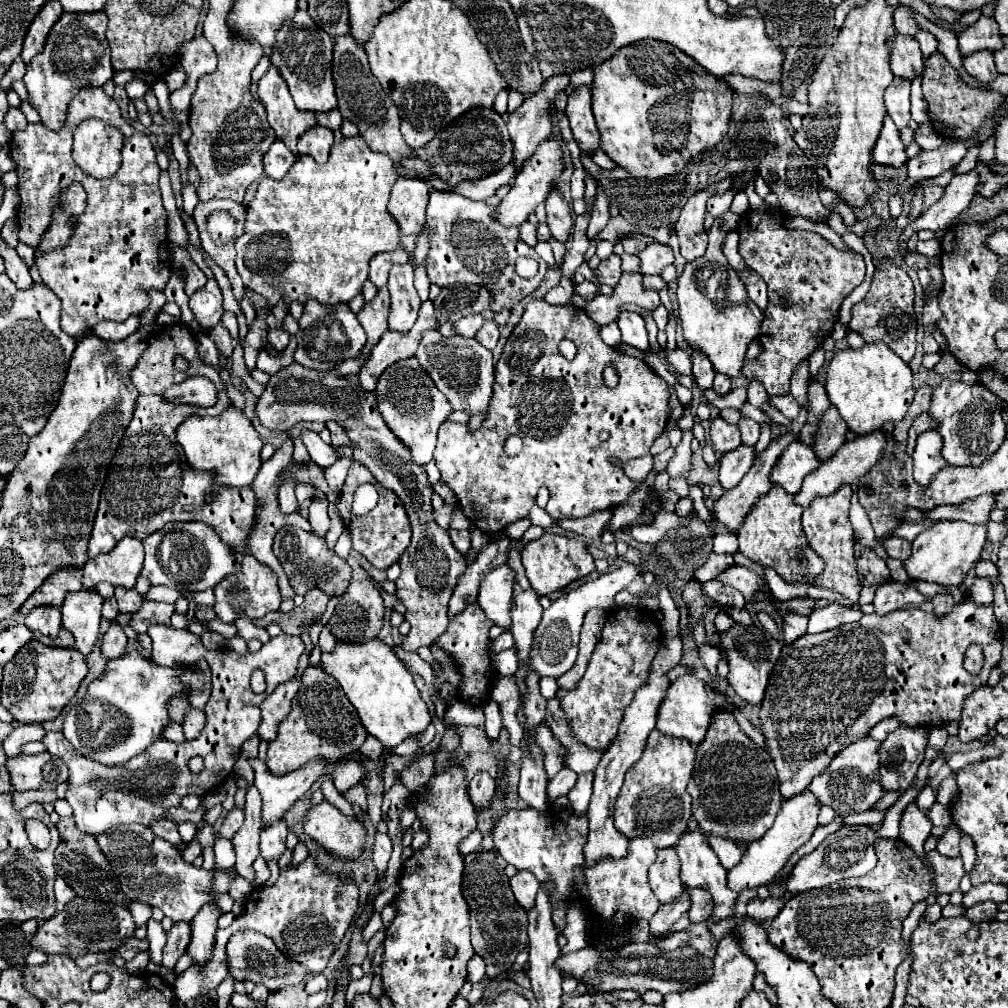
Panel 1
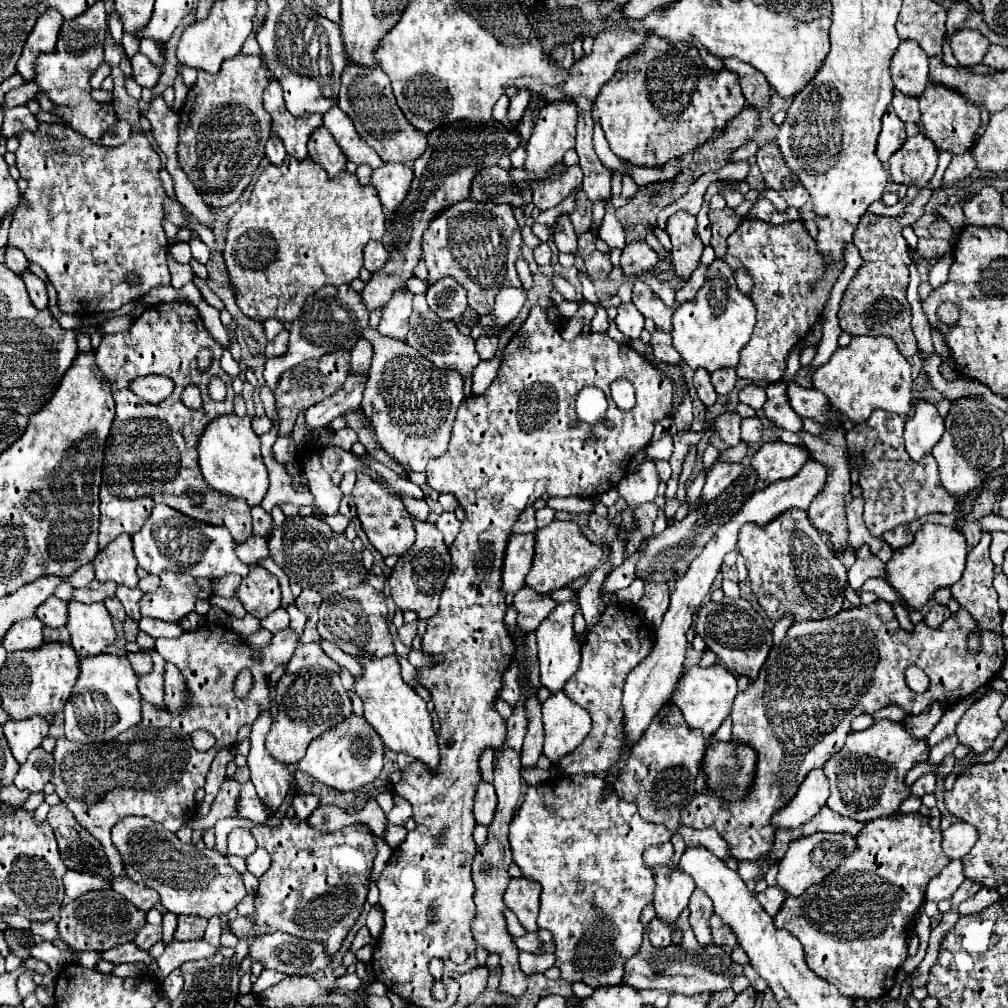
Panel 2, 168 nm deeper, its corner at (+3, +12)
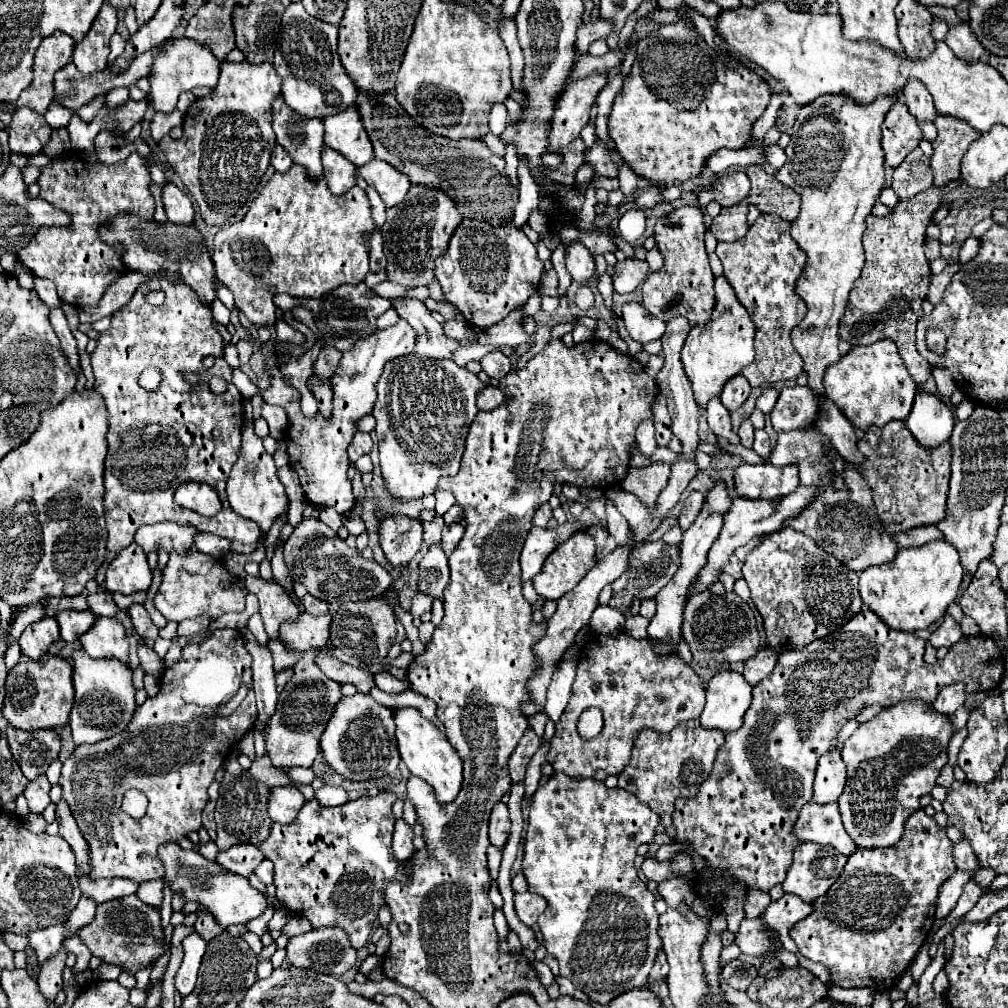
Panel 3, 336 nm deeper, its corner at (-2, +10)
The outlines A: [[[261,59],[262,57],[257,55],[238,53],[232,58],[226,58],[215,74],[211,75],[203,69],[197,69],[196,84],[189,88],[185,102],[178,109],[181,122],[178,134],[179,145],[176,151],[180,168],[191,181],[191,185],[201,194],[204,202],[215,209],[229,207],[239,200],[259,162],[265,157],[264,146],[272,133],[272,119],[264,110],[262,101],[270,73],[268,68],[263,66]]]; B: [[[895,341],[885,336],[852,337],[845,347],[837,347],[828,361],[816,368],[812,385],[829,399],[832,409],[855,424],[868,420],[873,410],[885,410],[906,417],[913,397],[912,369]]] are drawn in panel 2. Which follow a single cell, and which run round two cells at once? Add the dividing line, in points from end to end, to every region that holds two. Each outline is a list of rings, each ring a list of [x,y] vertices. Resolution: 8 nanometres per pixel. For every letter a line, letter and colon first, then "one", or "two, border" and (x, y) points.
A: one
B: one

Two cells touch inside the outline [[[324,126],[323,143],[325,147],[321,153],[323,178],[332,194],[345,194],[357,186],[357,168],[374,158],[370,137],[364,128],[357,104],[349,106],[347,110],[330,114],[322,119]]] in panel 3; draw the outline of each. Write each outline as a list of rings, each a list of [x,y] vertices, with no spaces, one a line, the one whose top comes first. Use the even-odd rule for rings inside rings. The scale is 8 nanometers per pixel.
[[[357,104],[347,110],[330,114],[322,119],[325,147],[340,153],[354,166],[366,164],[374,158],[370,137],[364,128]]]
[[[324,147],[321,153],[323,178],[332,194],[345,194],[357,186],[357,169],[346,158],[330,148]]]

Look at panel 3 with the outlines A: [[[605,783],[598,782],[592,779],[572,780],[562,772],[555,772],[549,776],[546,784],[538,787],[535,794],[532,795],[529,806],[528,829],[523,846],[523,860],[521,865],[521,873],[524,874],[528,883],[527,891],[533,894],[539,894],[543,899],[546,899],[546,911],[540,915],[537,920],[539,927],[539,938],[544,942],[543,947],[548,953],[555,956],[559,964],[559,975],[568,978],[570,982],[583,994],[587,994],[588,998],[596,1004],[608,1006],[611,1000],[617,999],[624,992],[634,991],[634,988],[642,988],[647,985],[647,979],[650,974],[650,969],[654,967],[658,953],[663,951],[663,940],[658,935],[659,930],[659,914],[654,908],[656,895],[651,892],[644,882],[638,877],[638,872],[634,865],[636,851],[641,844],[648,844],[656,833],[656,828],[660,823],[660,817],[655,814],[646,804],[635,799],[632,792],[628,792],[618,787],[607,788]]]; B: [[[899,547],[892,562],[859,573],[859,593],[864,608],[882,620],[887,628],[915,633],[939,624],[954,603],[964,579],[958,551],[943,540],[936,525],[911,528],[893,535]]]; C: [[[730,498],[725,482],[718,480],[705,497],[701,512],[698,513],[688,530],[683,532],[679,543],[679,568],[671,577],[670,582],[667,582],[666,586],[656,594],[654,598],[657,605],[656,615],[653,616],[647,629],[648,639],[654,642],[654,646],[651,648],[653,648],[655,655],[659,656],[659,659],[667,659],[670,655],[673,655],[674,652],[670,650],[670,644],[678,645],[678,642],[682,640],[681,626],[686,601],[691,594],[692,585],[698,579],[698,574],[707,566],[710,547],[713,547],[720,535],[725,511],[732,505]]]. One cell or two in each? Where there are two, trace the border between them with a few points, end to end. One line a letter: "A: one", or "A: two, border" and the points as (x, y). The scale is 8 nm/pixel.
A: one
B: two, border (942, 539), (924, 543), (920, 546), (899, 548)
C: one

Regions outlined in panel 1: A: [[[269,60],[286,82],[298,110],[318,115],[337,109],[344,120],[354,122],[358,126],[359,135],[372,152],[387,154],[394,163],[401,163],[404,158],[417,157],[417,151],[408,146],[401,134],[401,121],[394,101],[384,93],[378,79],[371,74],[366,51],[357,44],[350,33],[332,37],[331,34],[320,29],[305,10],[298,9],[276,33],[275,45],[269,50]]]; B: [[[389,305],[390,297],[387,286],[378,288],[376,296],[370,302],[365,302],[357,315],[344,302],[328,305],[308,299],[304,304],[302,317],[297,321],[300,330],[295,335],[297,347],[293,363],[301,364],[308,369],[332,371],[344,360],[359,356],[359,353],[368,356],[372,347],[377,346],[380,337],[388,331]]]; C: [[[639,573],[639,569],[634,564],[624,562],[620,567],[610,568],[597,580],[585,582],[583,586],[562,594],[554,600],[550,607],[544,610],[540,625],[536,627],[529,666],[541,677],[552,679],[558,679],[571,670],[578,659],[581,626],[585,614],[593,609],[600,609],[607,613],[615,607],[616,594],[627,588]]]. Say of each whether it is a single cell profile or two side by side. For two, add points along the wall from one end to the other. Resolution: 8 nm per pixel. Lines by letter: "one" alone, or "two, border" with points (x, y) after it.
A: two, border (335, 37), (332, 50), (331, 76), (337, 108)
B: two, border (357, 315), (357, 320), (366, 334), (361, 352)
C: one

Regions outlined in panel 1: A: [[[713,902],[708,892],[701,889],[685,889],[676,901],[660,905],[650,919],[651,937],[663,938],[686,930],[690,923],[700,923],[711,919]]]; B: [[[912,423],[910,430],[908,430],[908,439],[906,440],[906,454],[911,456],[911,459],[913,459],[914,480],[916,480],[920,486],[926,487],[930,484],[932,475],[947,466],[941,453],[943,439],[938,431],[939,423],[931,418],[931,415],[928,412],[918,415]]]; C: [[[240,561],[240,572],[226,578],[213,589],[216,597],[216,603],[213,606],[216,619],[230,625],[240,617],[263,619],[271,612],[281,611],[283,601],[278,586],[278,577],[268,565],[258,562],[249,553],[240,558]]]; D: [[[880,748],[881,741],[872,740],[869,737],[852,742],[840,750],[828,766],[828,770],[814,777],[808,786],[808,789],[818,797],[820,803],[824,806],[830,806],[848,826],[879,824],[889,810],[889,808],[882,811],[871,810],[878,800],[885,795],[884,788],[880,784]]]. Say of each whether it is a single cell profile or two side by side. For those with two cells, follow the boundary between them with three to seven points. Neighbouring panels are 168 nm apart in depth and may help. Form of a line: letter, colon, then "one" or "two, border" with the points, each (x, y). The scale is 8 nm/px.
A: two, border (689, 889), (690, 905), (687, 914), (690, 922)
B: two, border (937, 430), (931, 428), (923, 431), (916, 438), (911, 455)
C: one
D: two, border (870, 809), (860, 813), (849, 813), (841, 817)

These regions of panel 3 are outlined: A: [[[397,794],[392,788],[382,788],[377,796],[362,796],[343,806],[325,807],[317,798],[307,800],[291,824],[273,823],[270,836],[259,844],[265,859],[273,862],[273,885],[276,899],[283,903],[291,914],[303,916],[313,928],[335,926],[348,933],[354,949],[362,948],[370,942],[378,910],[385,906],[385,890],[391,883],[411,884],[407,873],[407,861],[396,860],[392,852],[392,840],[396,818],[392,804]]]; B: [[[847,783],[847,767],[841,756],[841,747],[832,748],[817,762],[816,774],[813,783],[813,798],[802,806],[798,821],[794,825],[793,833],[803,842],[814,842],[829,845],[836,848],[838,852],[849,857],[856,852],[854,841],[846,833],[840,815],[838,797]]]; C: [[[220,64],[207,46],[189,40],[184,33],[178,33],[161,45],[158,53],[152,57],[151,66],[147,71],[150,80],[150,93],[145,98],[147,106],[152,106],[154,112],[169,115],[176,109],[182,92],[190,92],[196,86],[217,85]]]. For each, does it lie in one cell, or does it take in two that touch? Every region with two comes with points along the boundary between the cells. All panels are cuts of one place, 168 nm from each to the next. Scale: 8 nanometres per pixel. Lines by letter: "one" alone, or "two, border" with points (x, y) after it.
A: one
B: two, border (810, 799), (817, 800), (820, 803), (826, 803), (830, 800), (837, 801)
C: one

